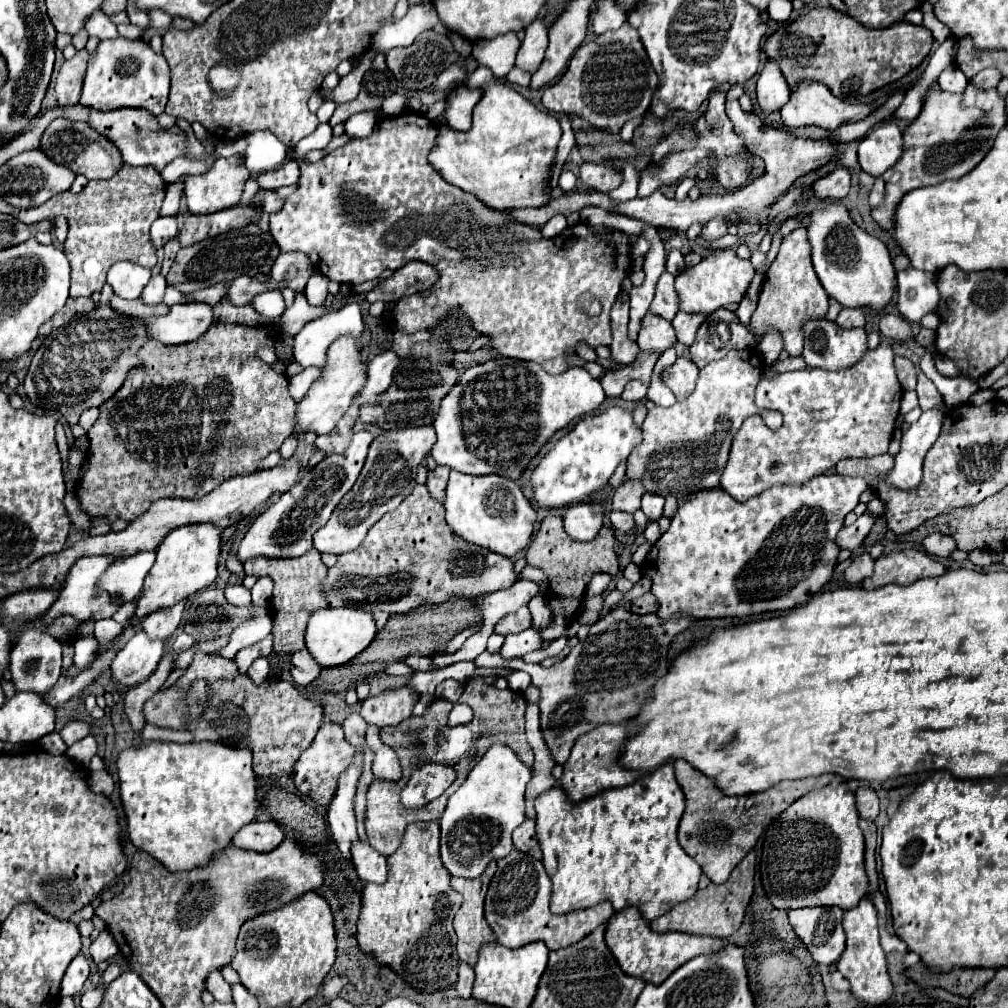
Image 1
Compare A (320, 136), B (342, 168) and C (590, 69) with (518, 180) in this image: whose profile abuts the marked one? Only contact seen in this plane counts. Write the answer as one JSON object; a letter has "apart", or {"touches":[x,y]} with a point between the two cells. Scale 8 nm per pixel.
{"A":"apart","B":{"touches":[455,184]},"C":{"touches":[548,110]}}

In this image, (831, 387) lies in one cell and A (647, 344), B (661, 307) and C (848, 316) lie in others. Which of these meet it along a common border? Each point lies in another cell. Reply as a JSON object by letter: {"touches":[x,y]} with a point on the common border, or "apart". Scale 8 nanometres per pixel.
{"A":"apart","B":"apart","C":"apart"}

